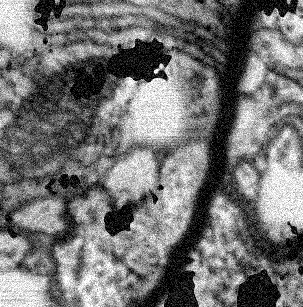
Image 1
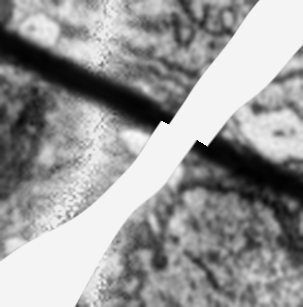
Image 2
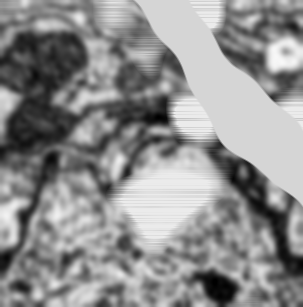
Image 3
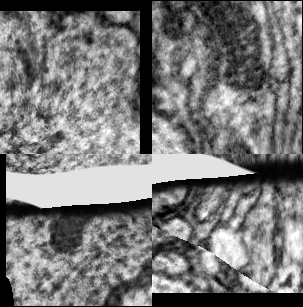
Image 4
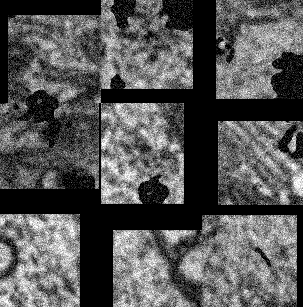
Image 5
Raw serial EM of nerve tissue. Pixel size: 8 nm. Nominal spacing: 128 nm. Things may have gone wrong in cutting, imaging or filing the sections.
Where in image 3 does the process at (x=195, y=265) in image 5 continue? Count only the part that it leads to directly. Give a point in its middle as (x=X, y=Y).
(x=277, y=195)

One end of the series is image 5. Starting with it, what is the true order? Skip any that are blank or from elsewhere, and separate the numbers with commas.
5, 4, 3, 1, 2

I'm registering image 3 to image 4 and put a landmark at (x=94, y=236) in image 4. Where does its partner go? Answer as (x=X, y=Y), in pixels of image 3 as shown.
(x=225, y=258)

